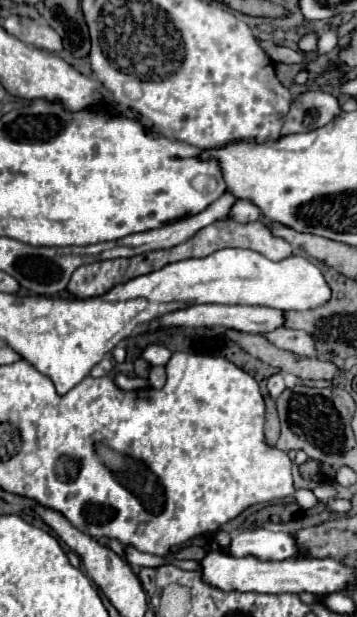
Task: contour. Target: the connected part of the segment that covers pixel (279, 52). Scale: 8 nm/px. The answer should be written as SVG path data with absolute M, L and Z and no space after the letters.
M257 40L261 44L261 48L267 52L267 56L275 62L283 62L283 64L305 64L305 54L301 50L293 50L287 46L281 46L277 42L271 40Z

